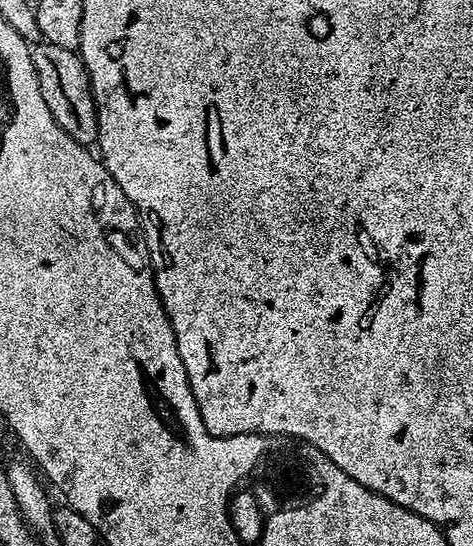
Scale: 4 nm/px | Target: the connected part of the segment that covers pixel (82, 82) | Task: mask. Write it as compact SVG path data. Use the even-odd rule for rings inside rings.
M38 42L32 48L36 78L40 82L40 94L44 94L44 103L52 110L52 118L76 142L93 145L98 138L98 107L94 104L92 86L88 70L81 55L72 49Z

